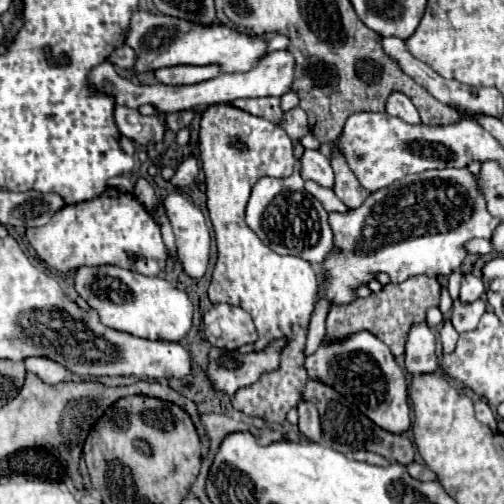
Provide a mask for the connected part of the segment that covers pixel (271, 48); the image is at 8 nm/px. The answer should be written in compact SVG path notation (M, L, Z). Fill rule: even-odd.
M270 34L270 36L266 36L266 42L268 42L266 52L276 52L276 50L288 48L288 38L282 34Z

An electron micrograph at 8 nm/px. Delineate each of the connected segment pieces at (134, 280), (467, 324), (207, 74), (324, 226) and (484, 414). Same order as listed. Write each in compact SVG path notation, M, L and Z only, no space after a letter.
M82 266L74 272L76 292L94 308L102 324L148 340L180 342L192 328L192 302L164 278L150 278L118 266Z
M480 298L468 306L464 306L464 302L454 300L452 306L452 324L456 328L456 332L466 332L466 330L474 330L478 326L480 316L486 312L486 302Z
M170 66L156 70L156 78L162 84L182 86L182 84L198 84L220 74L220 66Z
M298 172L288 178L260 178L252 188L246 208L248 228L276 254L290 254L308 260L314 268L328 258L332 250L332 228L328 226L328 212L304 188Z
M478 400L476 406L478 406L478 410L476 410L476 418L478 418L482 424L486 424L490 430L498 430L498 428L496 428L498 420L496 420L496 416L490 412L490 406L488 406L484 400Z

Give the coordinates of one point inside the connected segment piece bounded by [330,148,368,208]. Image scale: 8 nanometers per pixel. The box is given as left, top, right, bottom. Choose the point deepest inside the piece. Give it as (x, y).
(346, 187)

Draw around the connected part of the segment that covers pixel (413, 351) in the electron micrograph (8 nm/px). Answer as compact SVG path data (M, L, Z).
M412 324L406 338L406 370L410 374L436 372L438 354L436 354L436 334L426 324Z

